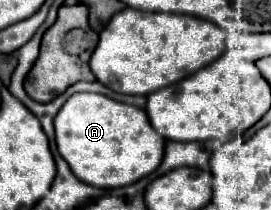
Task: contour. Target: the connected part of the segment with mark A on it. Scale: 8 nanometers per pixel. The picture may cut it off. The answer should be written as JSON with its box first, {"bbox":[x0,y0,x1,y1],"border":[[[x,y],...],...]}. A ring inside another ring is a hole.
{"bbox":[56,94,166,188],"border":[[[74,94],[68,98],[68,102],[60,108],[56,120],[56,146],[60,156],[68,162],[76,178],[84,180],[86,184],[92,184],[96,188],[122,188],[128,184],[138,182],[140,178],[152,174],[164,156],[166,140],[152,128],[146,112],[142,108],[116,102],[104,94]]]}

